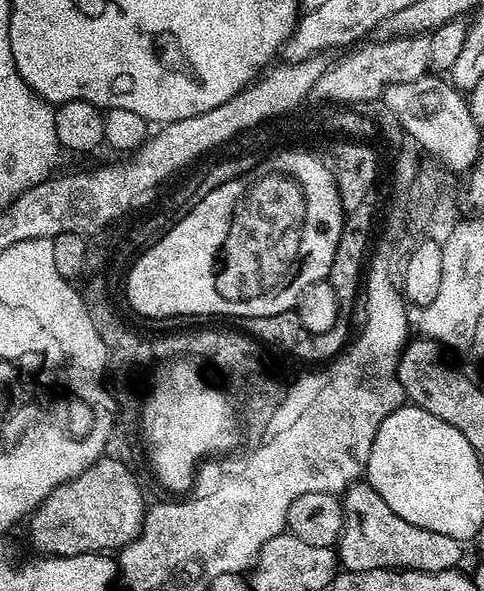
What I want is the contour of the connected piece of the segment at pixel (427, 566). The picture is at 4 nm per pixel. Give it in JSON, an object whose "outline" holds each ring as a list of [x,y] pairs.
{"outline":[[[359,481],[353,487],[346,488],[341,496],[342,508],[346,513],[355,511],[358,514],[358,528],[347,526],[336,540],[336,559],[343,563],[346,571],[427,571],[428,573],[440,573],[441,571],[453,571],[459,566],[462,559],[463,544],[452,537],[444,537],[444,533],[432,533],[432,529],[420,529],[408,521],[404,521],[376,493],[369,482]]]}

